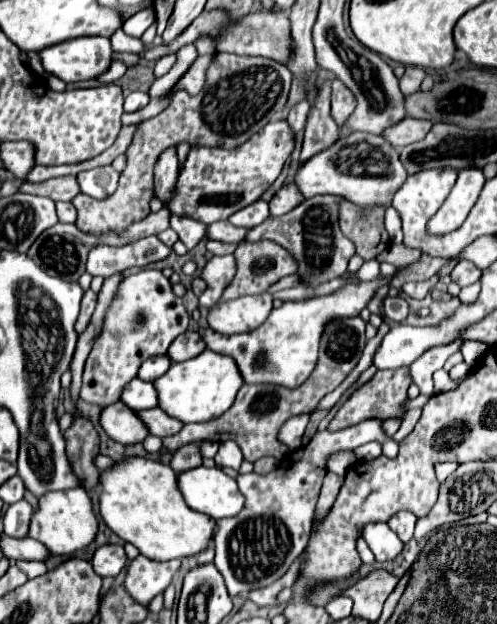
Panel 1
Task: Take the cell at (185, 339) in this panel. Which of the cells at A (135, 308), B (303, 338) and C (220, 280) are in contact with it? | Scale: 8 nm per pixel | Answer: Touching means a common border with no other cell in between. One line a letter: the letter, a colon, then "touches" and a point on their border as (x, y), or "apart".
A: touches (174, 339)
B: touches (202, 338)
C: apart

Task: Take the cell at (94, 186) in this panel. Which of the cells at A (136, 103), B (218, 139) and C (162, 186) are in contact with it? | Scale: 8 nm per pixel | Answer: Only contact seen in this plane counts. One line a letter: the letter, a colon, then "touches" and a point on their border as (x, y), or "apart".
A: apart
B: touches (105, 197)
C: apart

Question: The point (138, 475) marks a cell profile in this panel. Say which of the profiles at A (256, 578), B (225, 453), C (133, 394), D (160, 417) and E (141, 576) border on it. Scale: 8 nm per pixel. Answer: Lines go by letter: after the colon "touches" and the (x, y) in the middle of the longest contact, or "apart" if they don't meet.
A: touches (213, 533)
B: apart
C: apart
D: apart
E: touches (161, 561)

